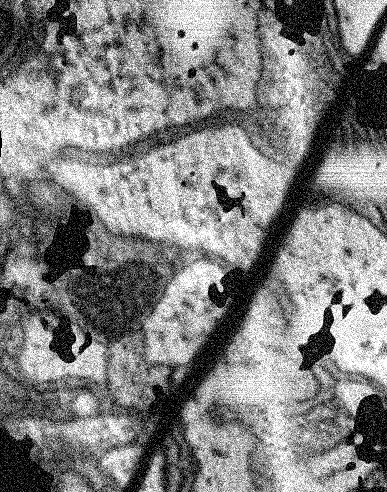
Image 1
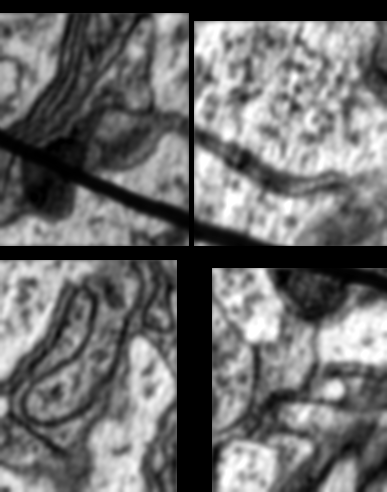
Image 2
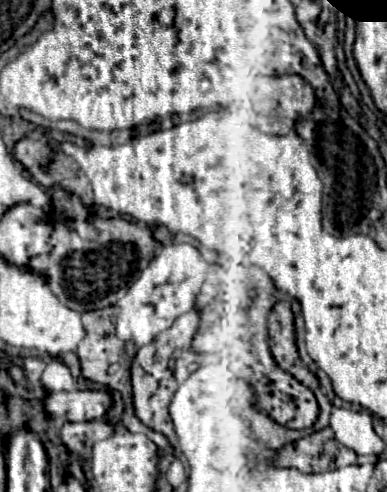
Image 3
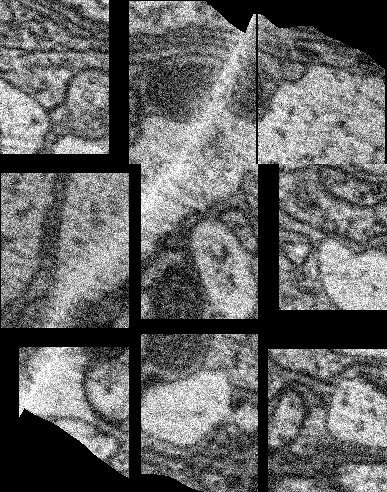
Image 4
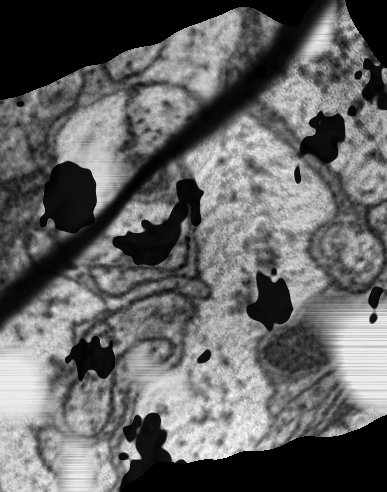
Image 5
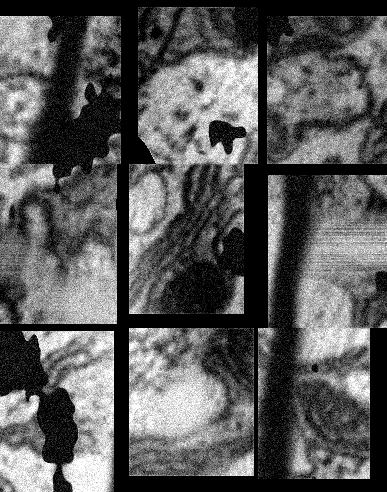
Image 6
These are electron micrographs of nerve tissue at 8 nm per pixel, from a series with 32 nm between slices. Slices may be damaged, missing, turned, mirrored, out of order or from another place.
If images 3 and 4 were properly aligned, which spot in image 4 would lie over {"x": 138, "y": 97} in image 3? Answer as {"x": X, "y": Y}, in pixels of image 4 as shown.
{"x": 20, "y": 236}

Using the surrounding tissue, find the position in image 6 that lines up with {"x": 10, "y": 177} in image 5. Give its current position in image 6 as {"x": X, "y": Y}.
{"x": 50, "y": 241}

